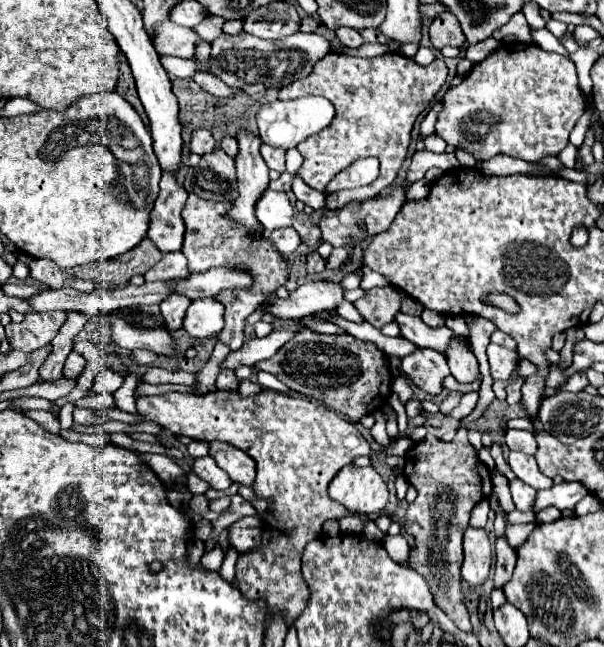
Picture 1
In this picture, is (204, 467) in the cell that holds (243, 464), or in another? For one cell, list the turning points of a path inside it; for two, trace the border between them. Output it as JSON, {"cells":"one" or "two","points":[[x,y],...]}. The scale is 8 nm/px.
{"cells":"two","points":[[209,455],[215,459],[219,467],[227,471],[229,477],[234,482]]}

